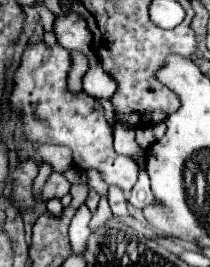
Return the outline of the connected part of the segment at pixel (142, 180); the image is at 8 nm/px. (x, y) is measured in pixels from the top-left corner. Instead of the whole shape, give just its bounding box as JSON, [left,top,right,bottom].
[127,168,155,208]

